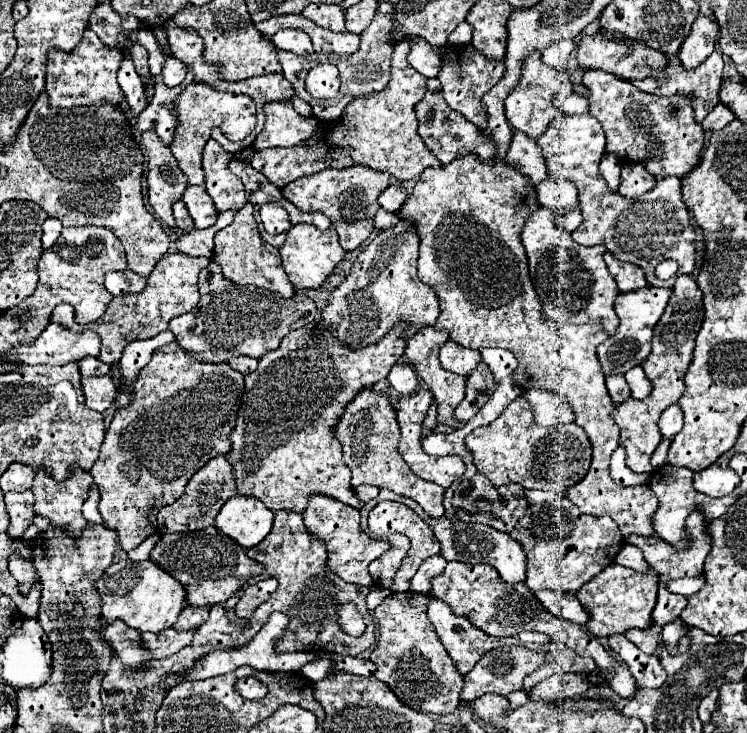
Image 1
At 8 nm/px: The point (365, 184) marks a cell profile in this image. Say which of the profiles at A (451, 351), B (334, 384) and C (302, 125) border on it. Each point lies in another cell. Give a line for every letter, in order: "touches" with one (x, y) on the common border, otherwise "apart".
A: apart
B: apart
C: apart

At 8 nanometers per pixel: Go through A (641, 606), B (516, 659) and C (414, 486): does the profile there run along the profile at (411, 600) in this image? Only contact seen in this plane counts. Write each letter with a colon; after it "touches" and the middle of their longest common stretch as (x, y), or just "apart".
A: apart
B: touches (460, 691)
C: apart

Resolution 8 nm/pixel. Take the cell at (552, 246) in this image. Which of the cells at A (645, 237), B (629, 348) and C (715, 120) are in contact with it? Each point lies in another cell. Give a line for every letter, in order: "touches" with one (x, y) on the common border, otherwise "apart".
A: touches (589, 246)
B: touches (616, 315)
C: apart

